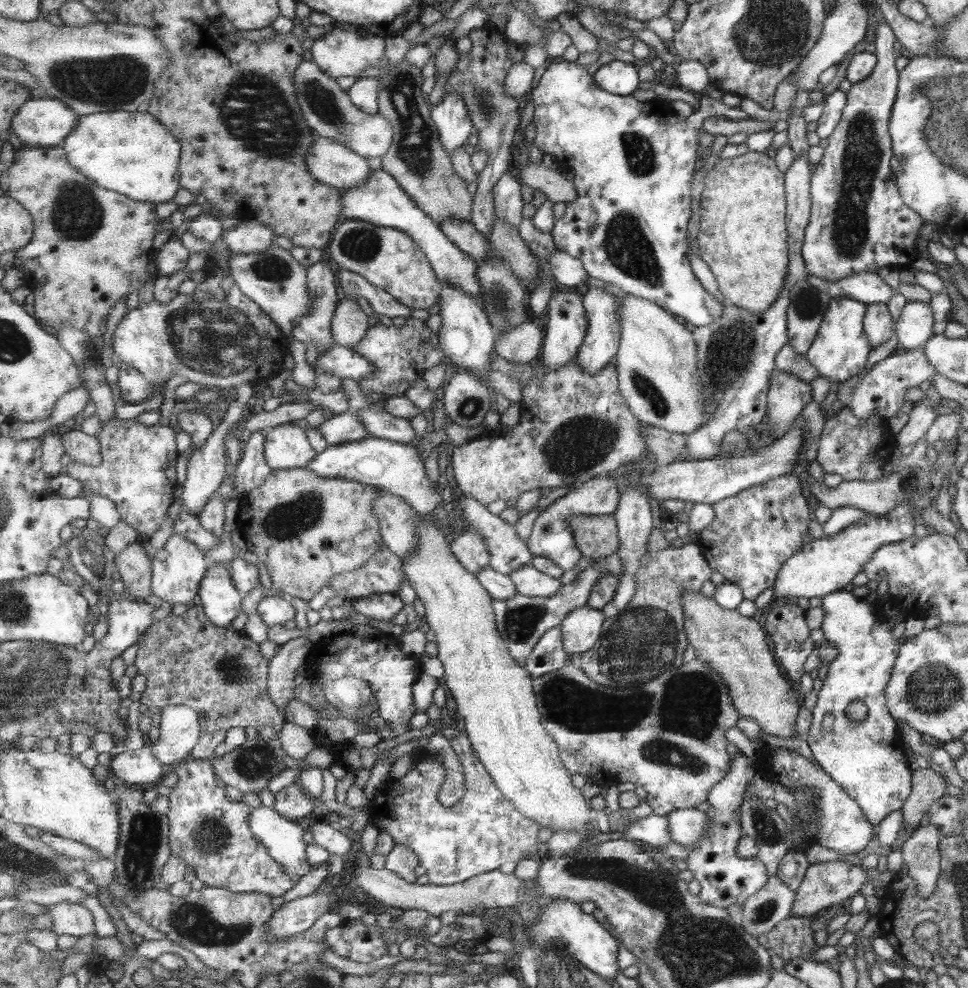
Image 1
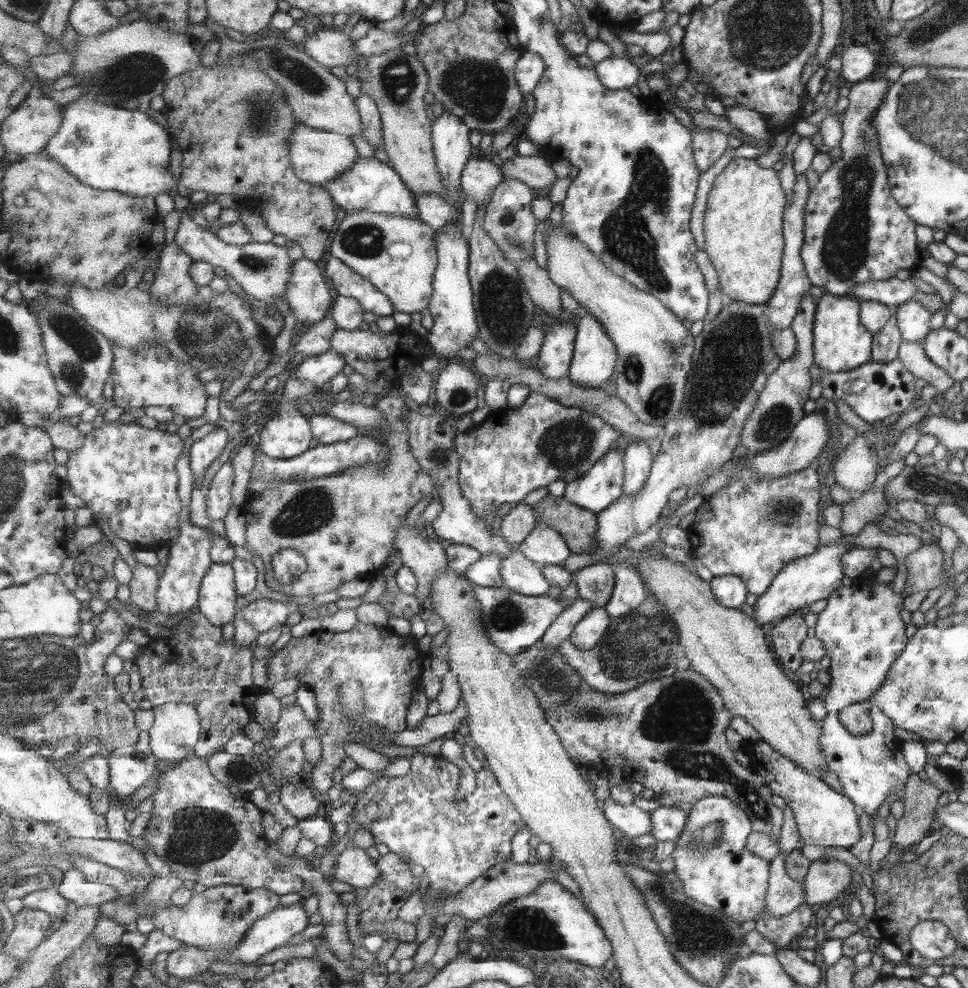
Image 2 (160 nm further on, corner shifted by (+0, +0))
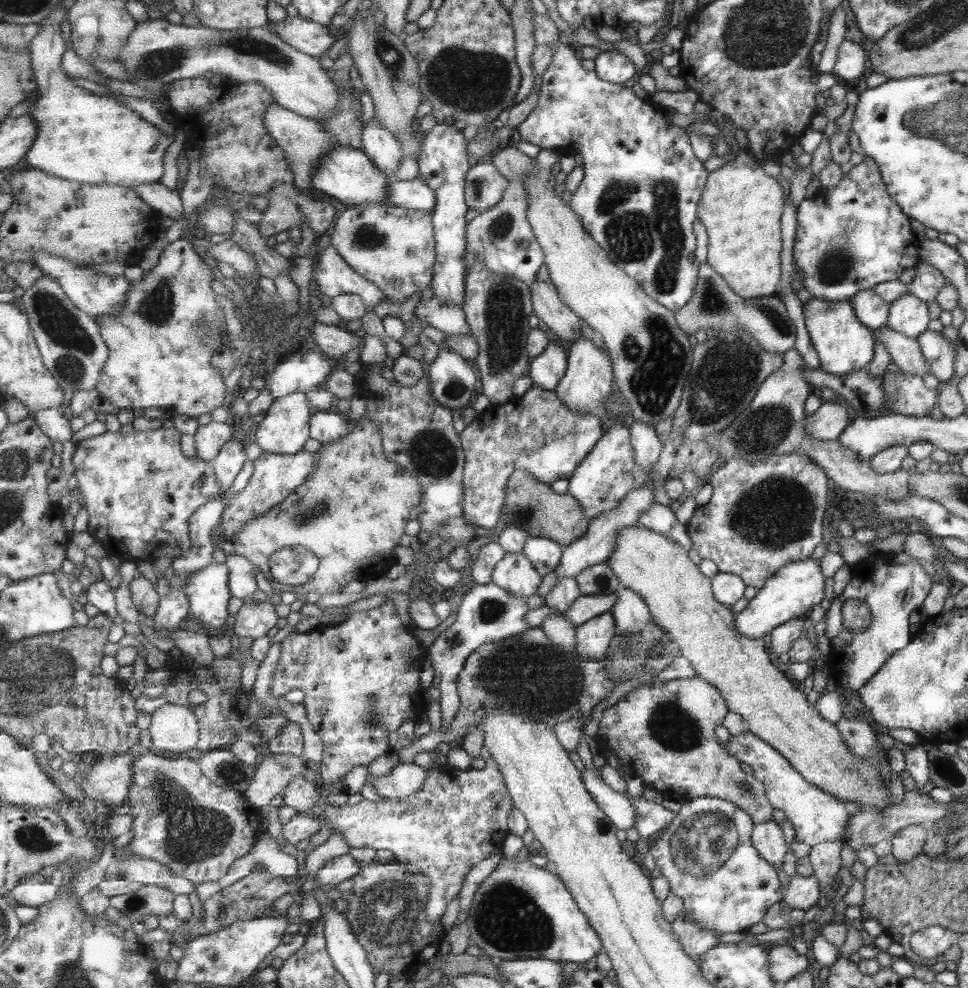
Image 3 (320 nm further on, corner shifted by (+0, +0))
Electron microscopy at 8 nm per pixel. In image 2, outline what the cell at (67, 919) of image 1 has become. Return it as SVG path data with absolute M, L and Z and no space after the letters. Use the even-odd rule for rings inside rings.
M58 888L37 889L22 899L24 908L48 912L51 916L63 916L63 920L75 911L74 905L67 905L67 899Z

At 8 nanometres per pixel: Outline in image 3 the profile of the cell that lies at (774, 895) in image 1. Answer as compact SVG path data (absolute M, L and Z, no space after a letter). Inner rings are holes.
M795 874L790 877L782 901L791 908L806 911L809 906L813 906L816 903L820 890L821 888L815 877L804 877Z

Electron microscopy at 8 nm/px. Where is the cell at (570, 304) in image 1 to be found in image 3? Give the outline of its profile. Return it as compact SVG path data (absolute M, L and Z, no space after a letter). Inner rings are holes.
M552 342L543 354L534 357L528 371L534 386L555 391L566 375L568 356L563 347Z

